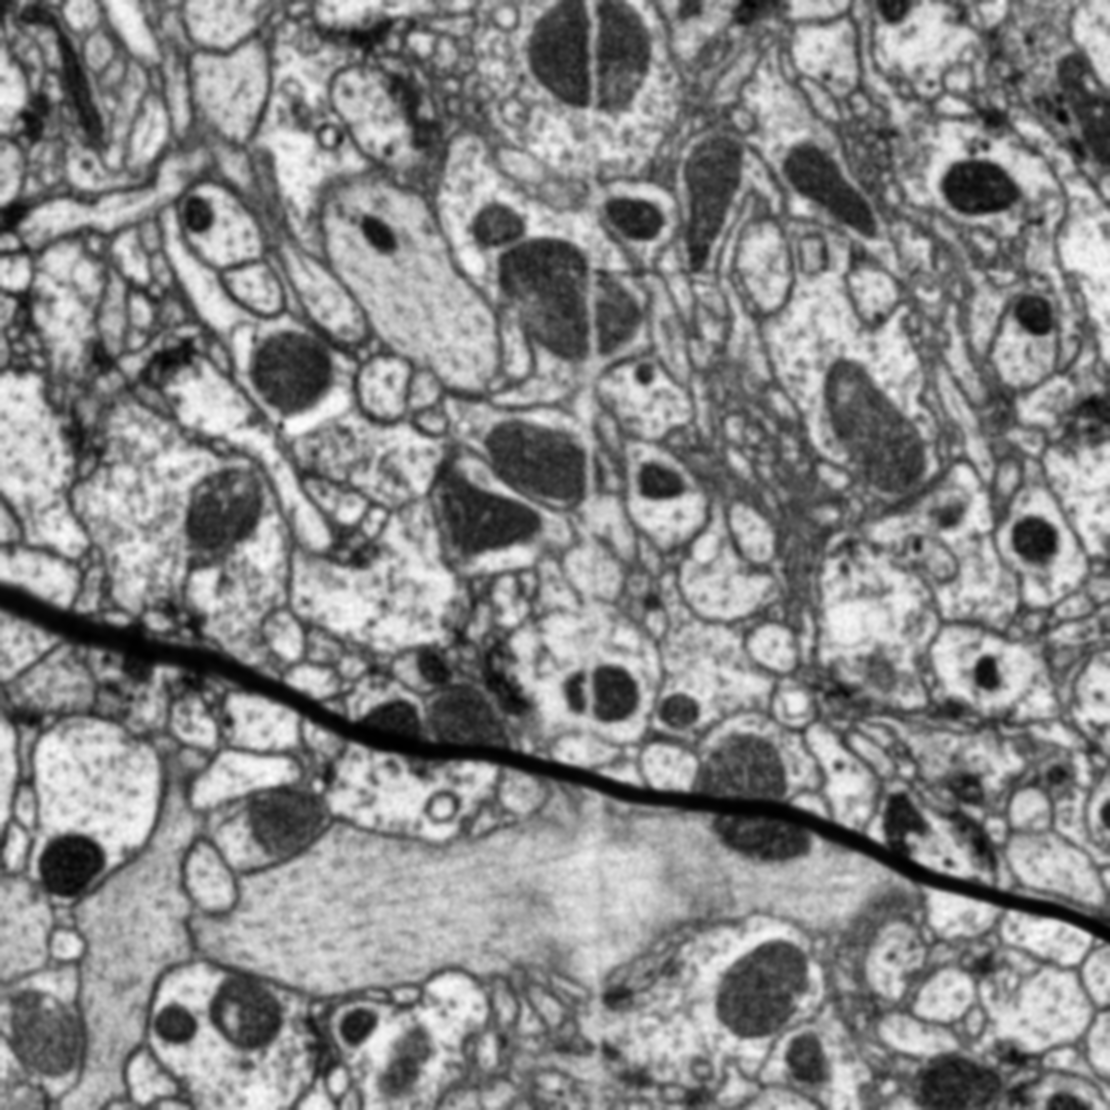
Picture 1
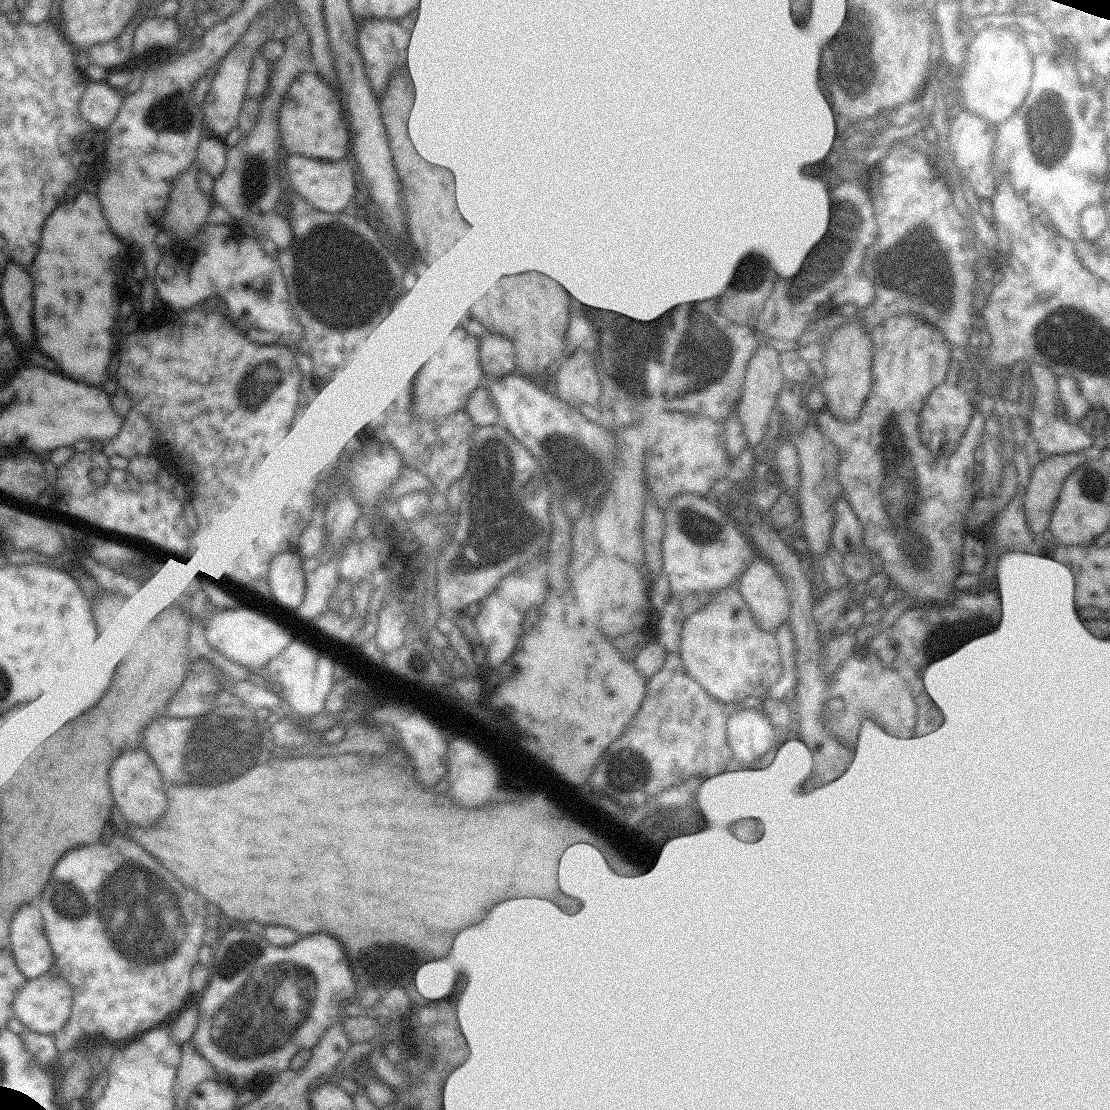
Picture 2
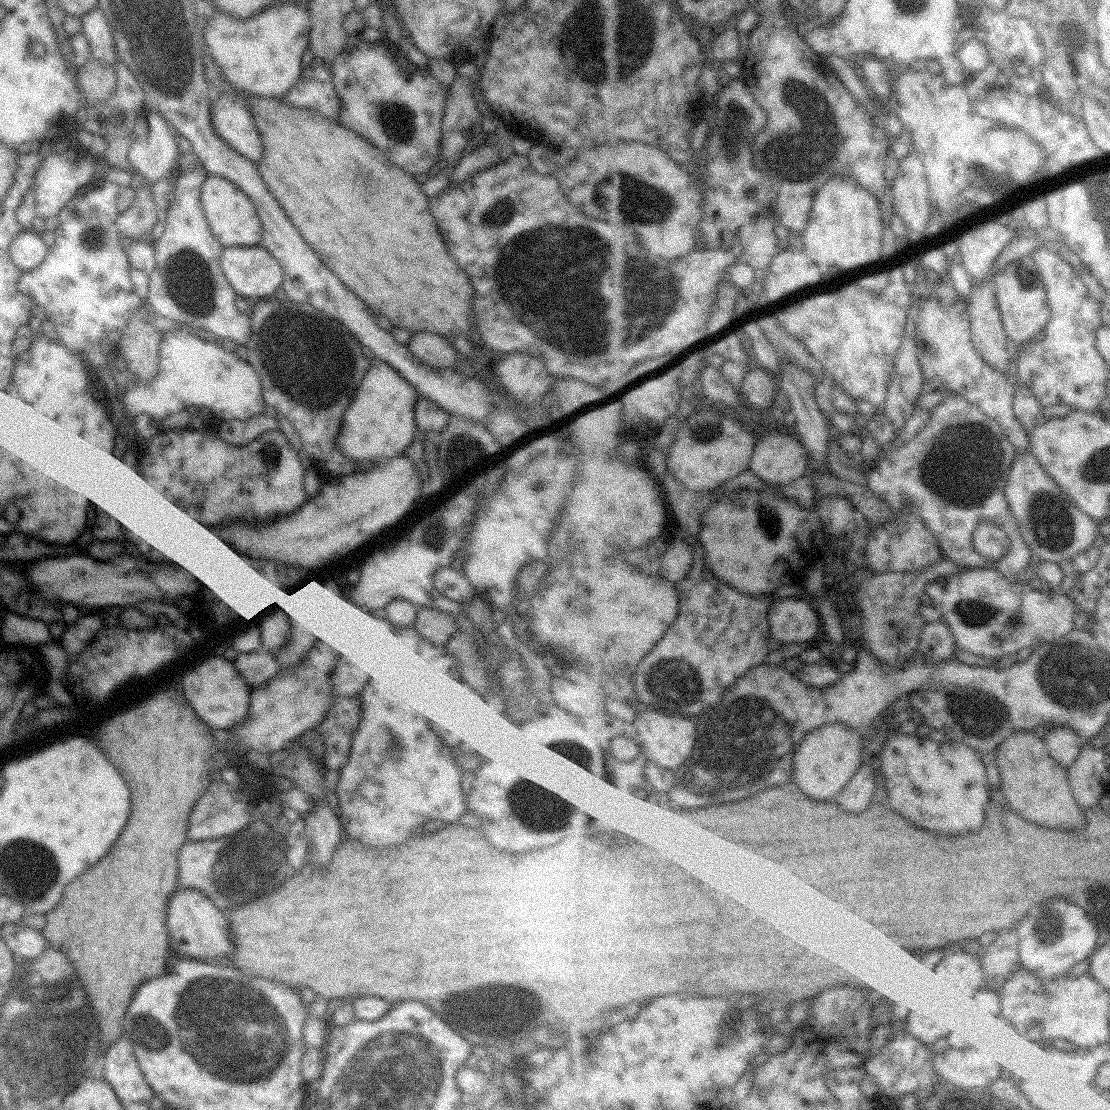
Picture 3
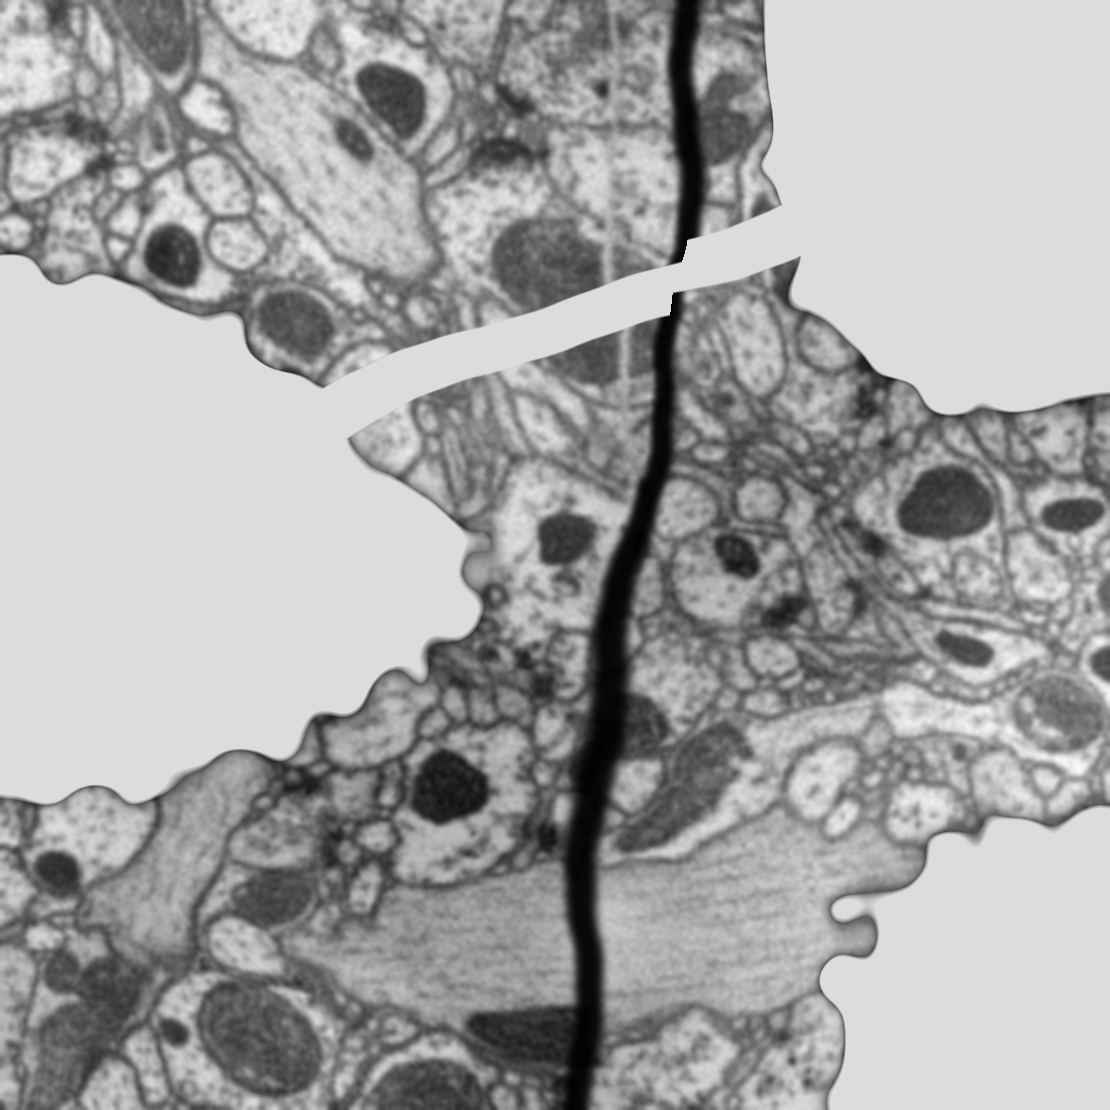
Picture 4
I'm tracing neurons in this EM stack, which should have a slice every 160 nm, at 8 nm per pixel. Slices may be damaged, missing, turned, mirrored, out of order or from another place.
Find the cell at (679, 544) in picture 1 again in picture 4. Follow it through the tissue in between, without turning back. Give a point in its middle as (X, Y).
(681, 509)

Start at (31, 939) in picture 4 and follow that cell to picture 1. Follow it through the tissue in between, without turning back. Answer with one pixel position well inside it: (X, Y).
(65, 945)

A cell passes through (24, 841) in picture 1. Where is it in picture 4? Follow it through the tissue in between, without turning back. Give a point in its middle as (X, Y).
(2, 893)

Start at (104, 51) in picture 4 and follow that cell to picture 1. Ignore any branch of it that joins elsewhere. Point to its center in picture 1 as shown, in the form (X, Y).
(82, 13)

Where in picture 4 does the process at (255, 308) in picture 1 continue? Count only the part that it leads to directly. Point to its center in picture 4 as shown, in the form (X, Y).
(236, 244)

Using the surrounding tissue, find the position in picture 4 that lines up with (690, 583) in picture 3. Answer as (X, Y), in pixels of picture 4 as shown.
(651, 620)

